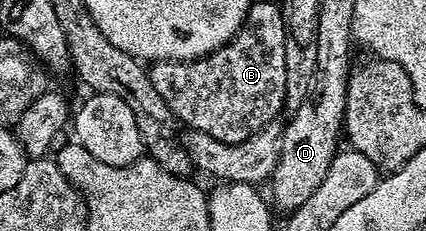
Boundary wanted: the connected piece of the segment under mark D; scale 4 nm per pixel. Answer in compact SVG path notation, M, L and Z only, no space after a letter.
M337 16L337 20L320 20L320 47L317 50L317 66L315 66L315 76L313 82L307 89L307 95L302 104L291 116L289 124L282 129L280 162L276 164L269 179L271 186L271 196L269 198L272 207L282 214L290 214L299 209L305 200L309 199L317 187L322 184L326 177L334 157L338 151L338 138L344 125L346 108L346 86L351 75L349 68L349 58L351 56L351 46L353 47L352 29L345 25L345 16Z

